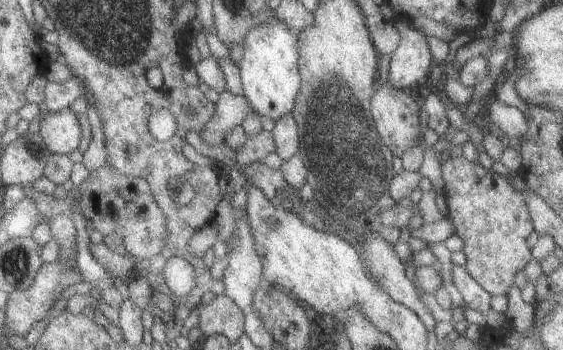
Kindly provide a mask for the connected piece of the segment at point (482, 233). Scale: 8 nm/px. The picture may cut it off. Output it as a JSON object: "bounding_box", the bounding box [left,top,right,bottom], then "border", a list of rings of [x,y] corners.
{"bounding_box":[439,157,534,295],"border":[[[449,157],[440,164],[442,177],[442,195],[439,199],[445,217],[454,227],[454,233],[462,241],[460,249],[466,260],[463,267],[473,278],[473,281],[489,293],[489,295],[506,295],[513,285],[513,277],[525,264],[532,259],[526,237],[534,231],[521,191],[508,183],[507,179],[496,174],[491,169],[486,170],[479,162],[470,162],[465,158]]]}

